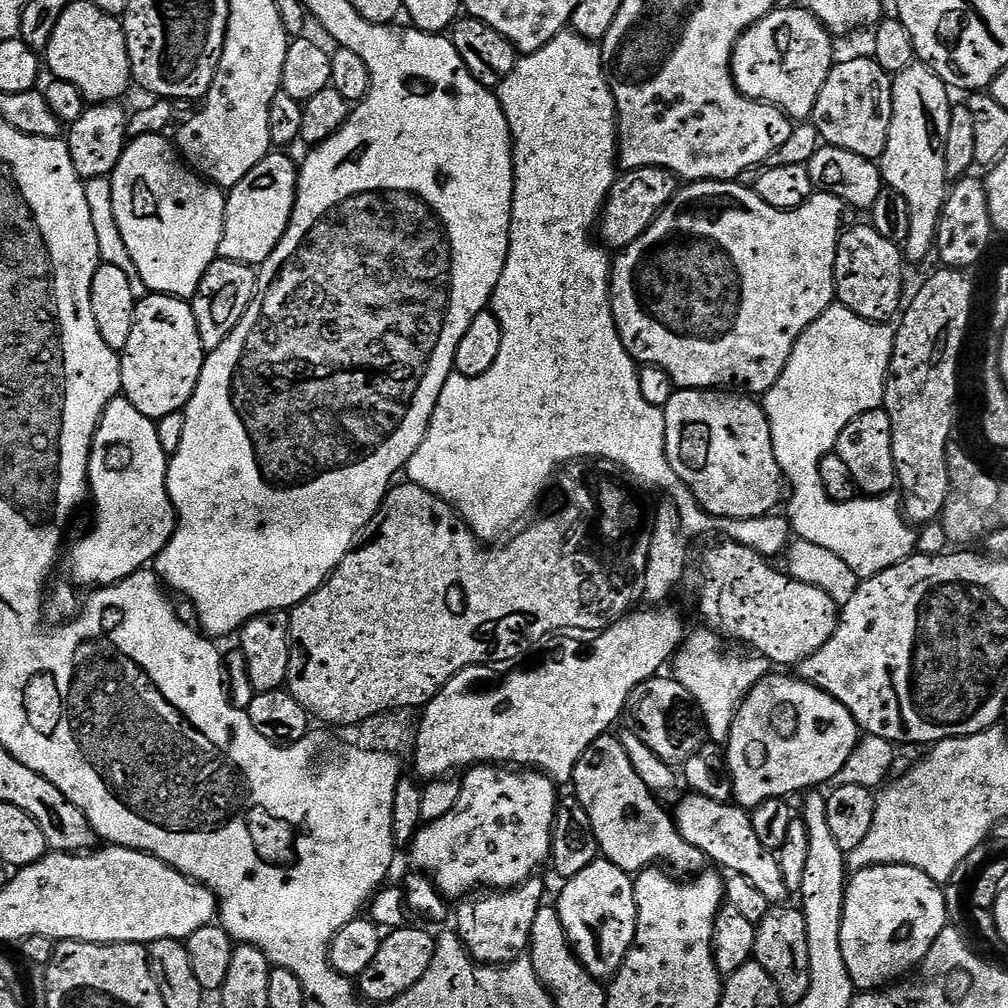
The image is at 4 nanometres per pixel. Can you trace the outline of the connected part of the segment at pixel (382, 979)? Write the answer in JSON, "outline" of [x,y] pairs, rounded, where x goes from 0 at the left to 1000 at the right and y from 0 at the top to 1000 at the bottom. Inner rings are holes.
{"outline":[[[402,919],[386,924],[381,930],[375,950],[355,969],[356,987],[370,997],[383,998],[387,993],[408,984],[413,976],[418,976],[434,952],[434,930],[429,930],[423,922]]]}

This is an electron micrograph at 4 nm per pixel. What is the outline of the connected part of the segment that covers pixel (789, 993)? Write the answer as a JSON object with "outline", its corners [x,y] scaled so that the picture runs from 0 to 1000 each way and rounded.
{"outline":[[[763,900],[760,911],[754,914],[750,923],[749,955],[755,956],[768,970],[772,982],[778,987],[778,995],[792,998],[804,982],[804,935],[802,934],[802,916],[793,900]]]}

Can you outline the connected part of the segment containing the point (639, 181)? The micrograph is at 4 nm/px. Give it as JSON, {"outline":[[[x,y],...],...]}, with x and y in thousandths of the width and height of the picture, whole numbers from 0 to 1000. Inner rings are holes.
{"outline":[[[641,165],[620,170],[603,194],[597,221],[593,226],[594,237],[607,248],[624,246],[630,238],[637,236],[637,232],[641,232],[641,228],[652,218],[659,206],[670,197],[672,189],[672,175],[660,167]]]}

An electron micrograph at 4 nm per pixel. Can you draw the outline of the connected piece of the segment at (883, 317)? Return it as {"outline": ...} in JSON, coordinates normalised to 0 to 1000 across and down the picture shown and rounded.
{"outline":[[[864,224],[843,226],[834,233],[829,253],[829,298],[860,317],[884,318],[884,313],[888,314],[894,309],[899,298],[899,255],[894,243],[883,240],[883,236],[875,236],[875,232]]]}

